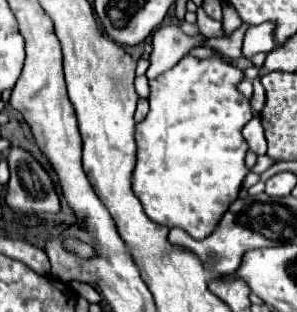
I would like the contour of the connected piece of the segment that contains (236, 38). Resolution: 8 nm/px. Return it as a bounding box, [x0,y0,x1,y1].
[203,25,249,60]

